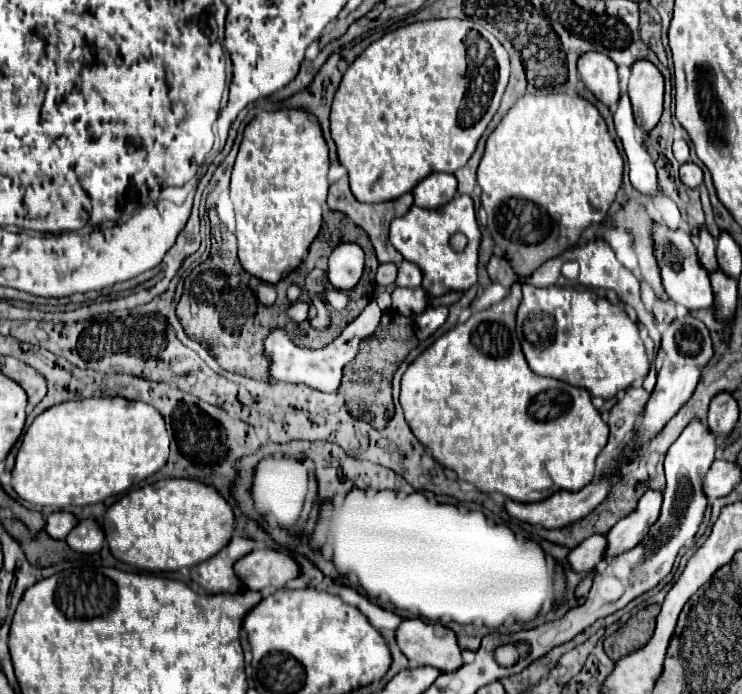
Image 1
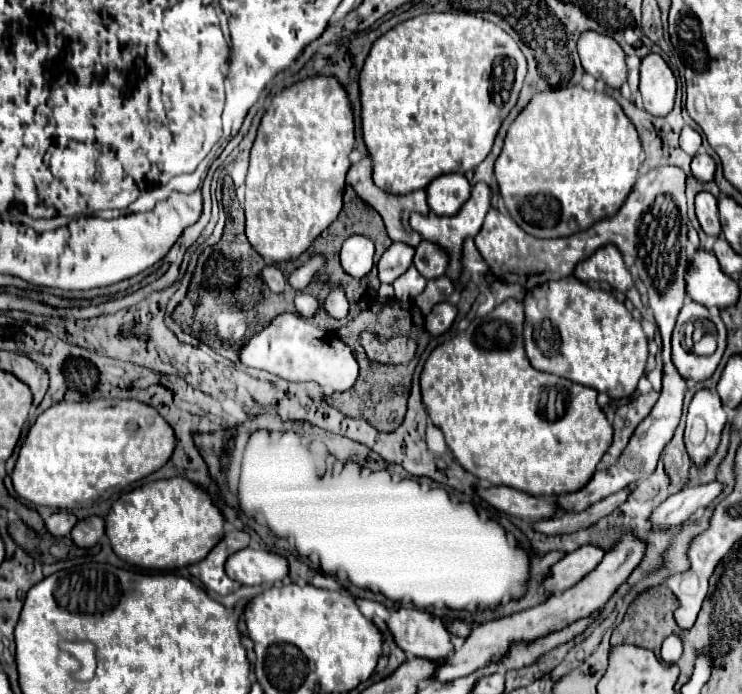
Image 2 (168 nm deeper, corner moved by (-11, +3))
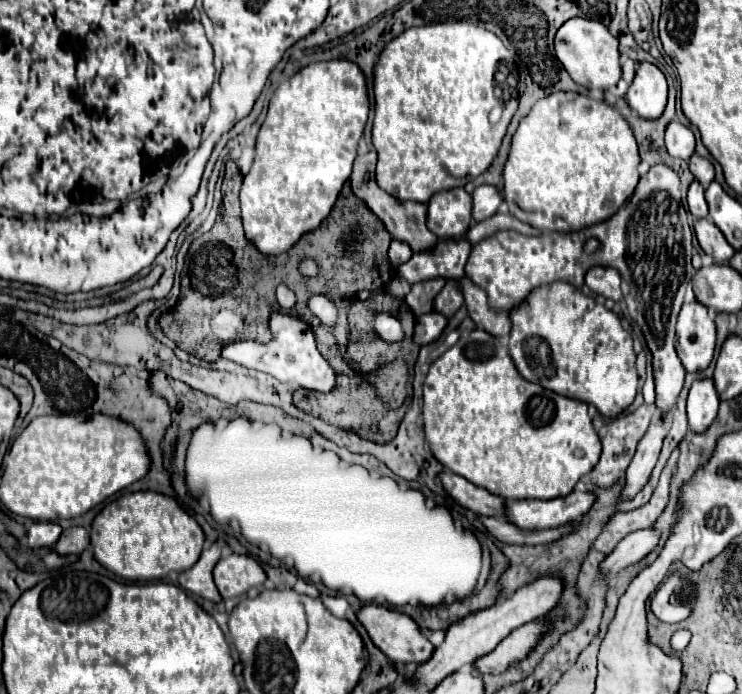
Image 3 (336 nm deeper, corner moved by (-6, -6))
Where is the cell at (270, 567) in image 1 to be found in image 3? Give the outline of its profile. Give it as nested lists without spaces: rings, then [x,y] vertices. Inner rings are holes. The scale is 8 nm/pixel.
[[[230,554],[220,558],[212,574],[224,600],[238,598],[250,586],[262,586],[266,580],[260,563],[252,556],[242,554]]]

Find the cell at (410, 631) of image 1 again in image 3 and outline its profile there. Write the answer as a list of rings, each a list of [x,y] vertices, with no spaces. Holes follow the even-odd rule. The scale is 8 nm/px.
[[[368,604],[362,606],[356,612],[356,618],[360,620],[360,624],[366,628],[370,640],[392,660],[392,662],[402,662],[402,664],[422,664],[430,658],[434,646],[428,642],[426,636],[420,634],[418,624],[404,612],[398,612],[394,608],[388,606],[376,606],[376,604]]]

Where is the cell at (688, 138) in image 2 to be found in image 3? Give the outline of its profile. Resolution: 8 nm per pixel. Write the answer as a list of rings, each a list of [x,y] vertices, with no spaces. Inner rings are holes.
[[[672,120],[672,122],[666,126],[664,140],[666,140],[666,148],[668,148],[670,156],[688,160],[688,158],[694,154],[694,146],[696,146],[694,132],[692,132],[688,126],[680,124],[678,120]]]

